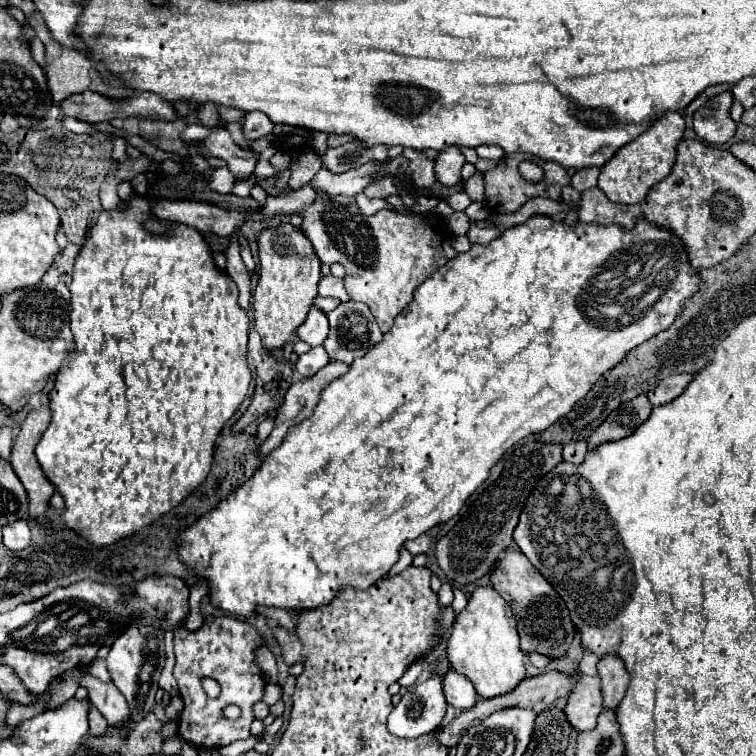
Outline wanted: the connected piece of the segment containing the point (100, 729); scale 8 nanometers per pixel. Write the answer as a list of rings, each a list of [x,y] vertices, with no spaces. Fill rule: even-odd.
[[[90,709],[90,715],[88,715],[88,721],[90,721],[90,735],[92,737],[102,737],[106,731],[108,731],[108,725],[106,725],[106,719],[98,713],[98,709]]]

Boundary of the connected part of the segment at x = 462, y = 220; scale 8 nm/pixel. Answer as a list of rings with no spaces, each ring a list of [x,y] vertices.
[[[457,211],[448,218],[448,225],[455,236],[463,236],[468,232],[471,221],[464,212]]]

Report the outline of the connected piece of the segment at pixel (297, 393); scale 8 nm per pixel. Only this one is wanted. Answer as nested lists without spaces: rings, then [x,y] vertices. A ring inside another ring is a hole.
[[[330,361],[314,377],[304,379],[300,383],[294,383],[288,389],[282,407],[278,409],[278,415],[276,415],[274,429],[272,429],[270,437],[260,447],[260,457],[266,457],[268,453],[272,453],[284,441],[290,427],[294,427],[298,421],[304,421],[306,417],[310,417],[316,403],[318,403],[318,397],[320,397],[322,389],[328,383],[332,383],[336,377],[344,375],[346,371],[348,371],[348,365],[344,365],[340,361]]]

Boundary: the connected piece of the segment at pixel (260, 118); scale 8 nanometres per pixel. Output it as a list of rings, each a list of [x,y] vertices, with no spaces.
[[[248,113],[244,117],[244,135],[246,139],[260,139],[270,135],[274,123],[264,113]]]

